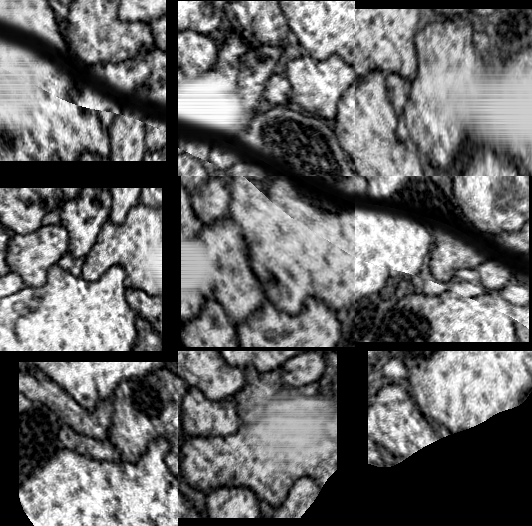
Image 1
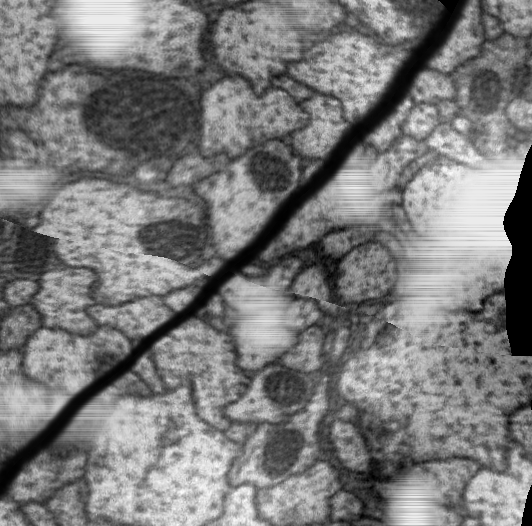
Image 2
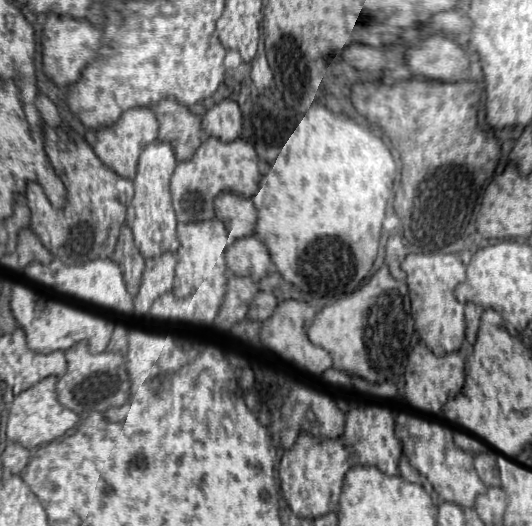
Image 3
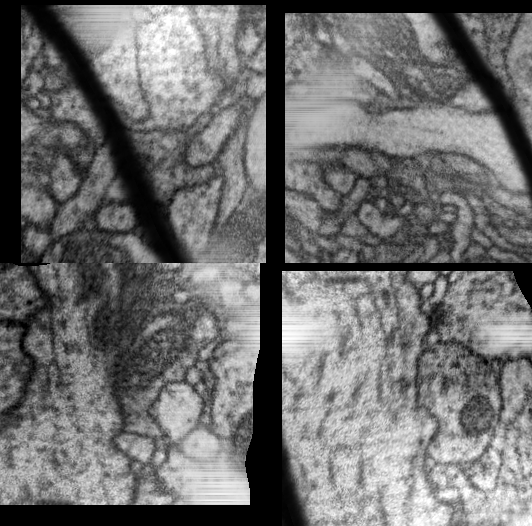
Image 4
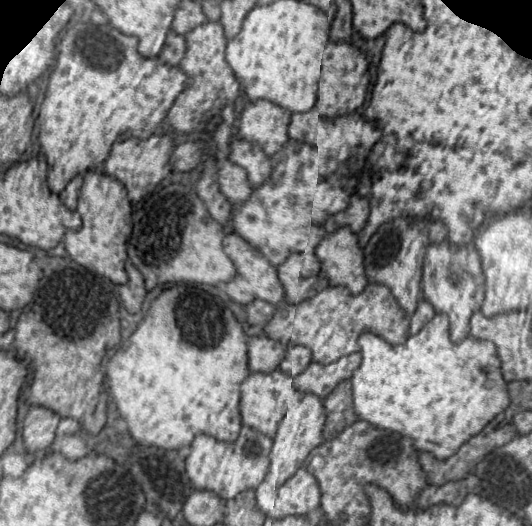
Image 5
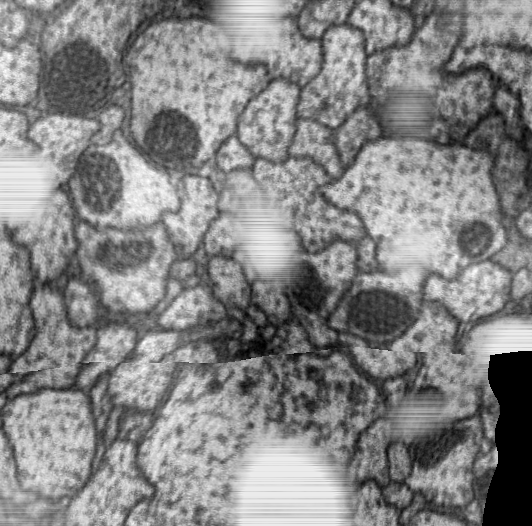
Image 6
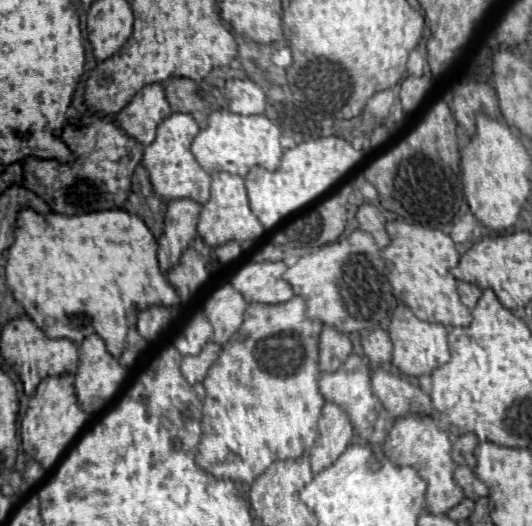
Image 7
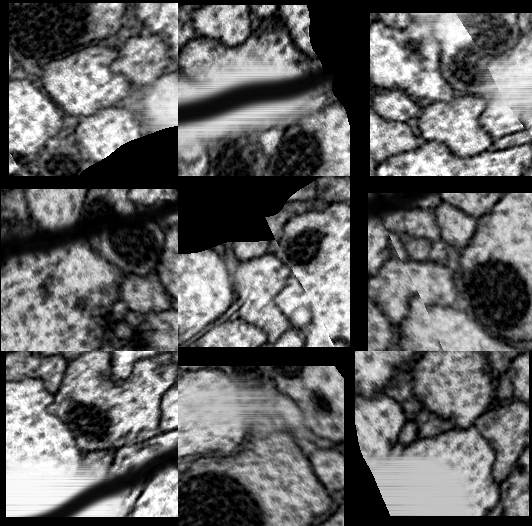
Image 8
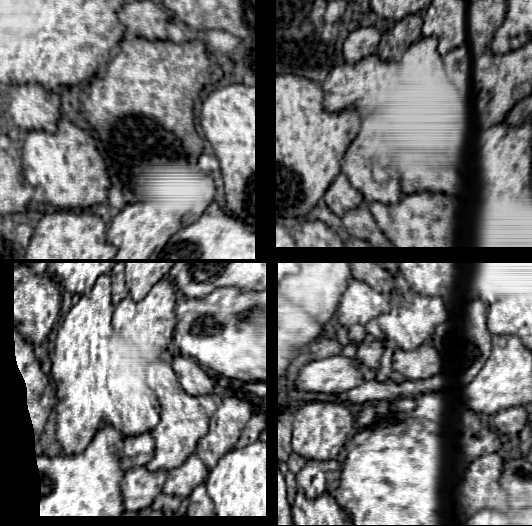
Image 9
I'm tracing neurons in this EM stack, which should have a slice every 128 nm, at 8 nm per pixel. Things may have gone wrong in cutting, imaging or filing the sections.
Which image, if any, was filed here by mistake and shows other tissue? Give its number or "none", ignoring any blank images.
4

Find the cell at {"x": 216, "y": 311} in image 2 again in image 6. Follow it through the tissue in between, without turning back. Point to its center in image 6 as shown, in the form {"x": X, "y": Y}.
{"x": 228, "y": 203}

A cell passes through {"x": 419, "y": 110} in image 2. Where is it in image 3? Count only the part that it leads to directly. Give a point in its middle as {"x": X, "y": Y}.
{"x": 452, "y": 522}

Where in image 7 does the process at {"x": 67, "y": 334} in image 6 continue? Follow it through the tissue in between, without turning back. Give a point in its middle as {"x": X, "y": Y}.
{"x": 416, "y": 440}

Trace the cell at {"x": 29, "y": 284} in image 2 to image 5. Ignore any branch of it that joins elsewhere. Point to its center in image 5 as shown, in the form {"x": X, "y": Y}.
{"x": 201, "y": 509}

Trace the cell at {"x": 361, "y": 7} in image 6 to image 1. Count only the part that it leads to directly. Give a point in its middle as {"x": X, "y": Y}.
{"x": 201, "y": 417}

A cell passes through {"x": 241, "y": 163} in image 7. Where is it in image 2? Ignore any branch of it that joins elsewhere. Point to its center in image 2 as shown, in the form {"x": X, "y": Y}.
{"x": 62, "y": 298}

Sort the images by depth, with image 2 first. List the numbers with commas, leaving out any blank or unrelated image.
2, 9, 6, 8, 3, 5, 1, 7

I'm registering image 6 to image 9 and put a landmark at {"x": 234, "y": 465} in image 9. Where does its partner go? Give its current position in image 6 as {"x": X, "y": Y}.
{"x": 39, "y": 407}

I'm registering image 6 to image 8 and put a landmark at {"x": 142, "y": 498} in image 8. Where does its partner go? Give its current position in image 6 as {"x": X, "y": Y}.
{"x": 242, "y": 111}

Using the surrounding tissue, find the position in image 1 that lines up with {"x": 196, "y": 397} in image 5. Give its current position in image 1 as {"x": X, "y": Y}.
{"x": 327, "y": 262}

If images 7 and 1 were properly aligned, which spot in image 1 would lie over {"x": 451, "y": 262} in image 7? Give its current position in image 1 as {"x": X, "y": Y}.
{"x": 403, "y": 140}

